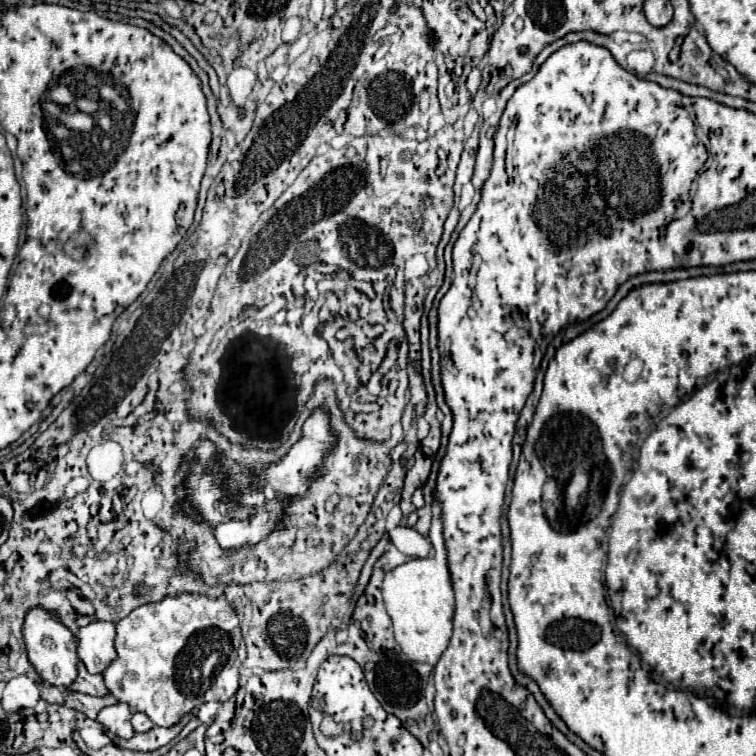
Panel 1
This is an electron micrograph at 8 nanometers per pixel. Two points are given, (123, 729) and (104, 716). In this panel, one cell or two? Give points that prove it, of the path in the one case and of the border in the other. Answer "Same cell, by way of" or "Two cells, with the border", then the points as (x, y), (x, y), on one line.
Same cell, by way of (114, 724)

